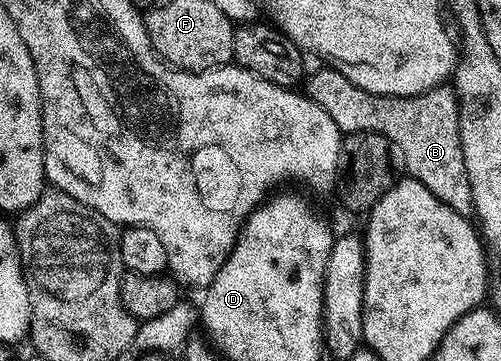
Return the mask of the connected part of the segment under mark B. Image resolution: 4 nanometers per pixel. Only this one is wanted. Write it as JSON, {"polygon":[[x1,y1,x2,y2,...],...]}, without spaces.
{"polygon":[[321,66,321,69,312,76,313,73,307,80,309,99,315,101,319,106,323,106,323,110,327,110,331,122,335,122,335,126,339,126,342,134,351,132,378,132,383,134,388,138,390,145,395,146,399,156,399,151,401,151,401,156,405,159,405,168,409,171,406,173,412,179,423,182,423,186,427,186,427,190,431,190,431,194,435,194,435,198,439,198,439,202,451,206,451,210,455,210,459,215,466,218,474,215,473,190,469,185,463,160,463,146,461,145,463,108,456,95,450,89,448,92,448,87,433,88,432,91,424,92,421,96,380,96,355,86,355,82,343,78,343,74,339,74,334,68,328,66]]}

